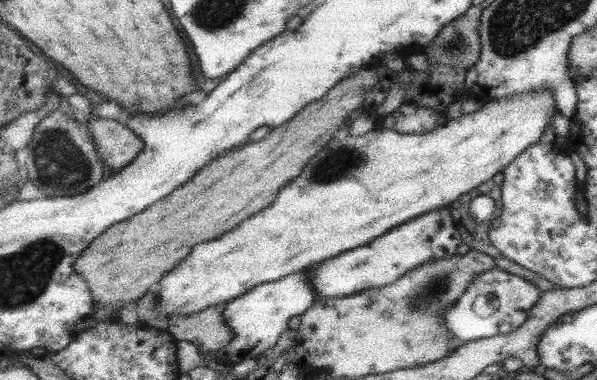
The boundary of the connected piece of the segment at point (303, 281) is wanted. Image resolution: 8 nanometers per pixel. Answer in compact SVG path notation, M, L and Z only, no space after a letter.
M314 267L290 274L275 282L257 285L244 295L228 301L224 310L224 319L233 329L234 339L220 351L204 352L202 355L226 364L237 364L243 362L245 358L260 358L289 330L289 320L293 316L301 317L319 300L320 294L312 283L313 271Z

